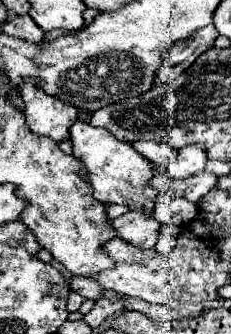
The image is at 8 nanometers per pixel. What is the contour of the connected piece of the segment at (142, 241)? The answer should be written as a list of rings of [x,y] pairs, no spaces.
[[[129,210],[113,220],[117,236],[141,248],[153,248],[159,236],[159,222],[145,210]]]

